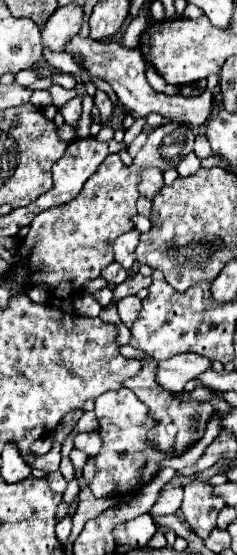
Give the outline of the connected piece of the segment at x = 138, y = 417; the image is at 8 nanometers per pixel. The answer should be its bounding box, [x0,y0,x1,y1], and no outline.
[89,388,173,498]

